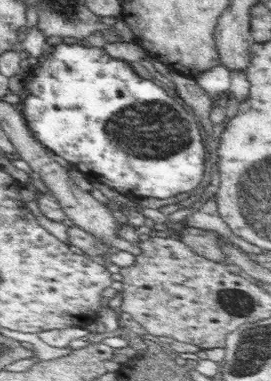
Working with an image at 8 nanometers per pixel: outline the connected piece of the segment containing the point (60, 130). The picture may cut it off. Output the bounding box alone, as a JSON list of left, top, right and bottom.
[22,44,208,200]

